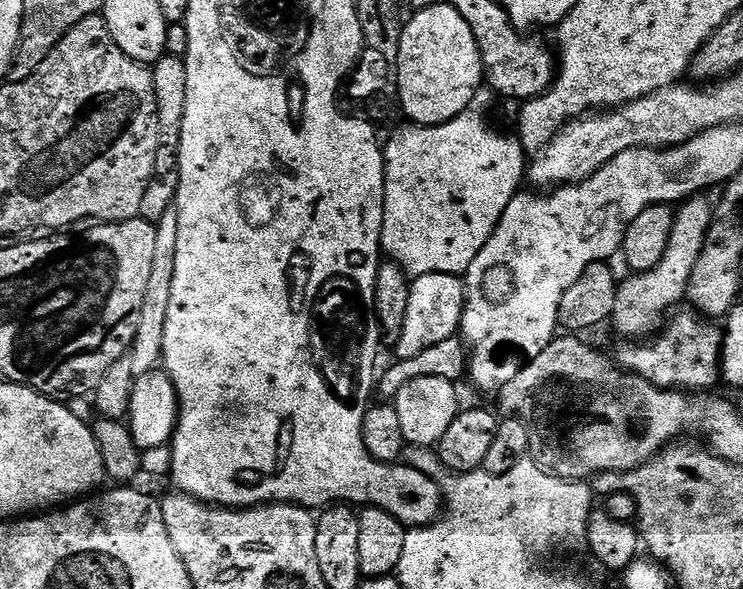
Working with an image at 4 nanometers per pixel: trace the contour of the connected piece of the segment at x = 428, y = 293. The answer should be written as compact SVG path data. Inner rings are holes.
M435 272L415 277L408 290L404 325L400 337L394 345L395 359L399 361L414 358L416 354L420 354L427 347L455 337L460 332L460 319L463 313L464 282L459 275L451 276Z

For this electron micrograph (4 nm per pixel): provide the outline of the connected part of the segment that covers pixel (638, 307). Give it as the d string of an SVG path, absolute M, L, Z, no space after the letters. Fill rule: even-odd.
M697 194L683 201L675 209L676 221L673 224L671 221L658 266L654 266L649 272L629 275L629 280L622 281L620 288L618 284L615 289L610 324L612 320L613 326L622 335L629 336L629 341L636 342L659 333L665 327L666 317L673 311L671 308L679 300L683 301L687 297L690 274L694 270L694 262L698 262L698 254L702 254L702 246L708 237L708 227L714 211L713 205L711 203L708 205L704 198L703 195ZM651 332L656 333L651 334Z

